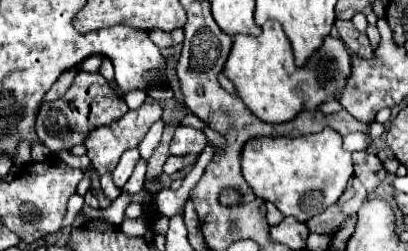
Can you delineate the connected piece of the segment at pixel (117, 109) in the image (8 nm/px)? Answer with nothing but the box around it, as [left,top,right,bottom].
[36,70,128,154]

